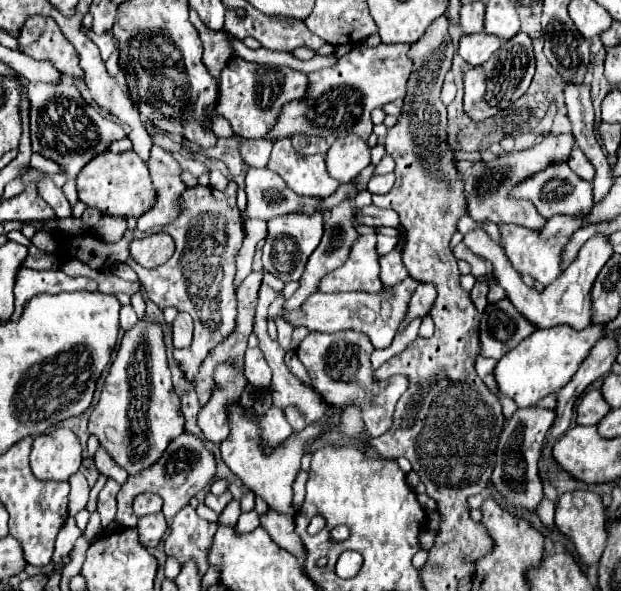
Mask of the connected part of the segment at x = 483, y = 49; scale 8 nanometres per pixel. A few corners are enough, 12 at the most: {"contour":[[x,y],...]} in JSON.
{"contour":[[487,32],[465,34],[459,56],[471,66],[491,58],[501,46],[497,36]]}

